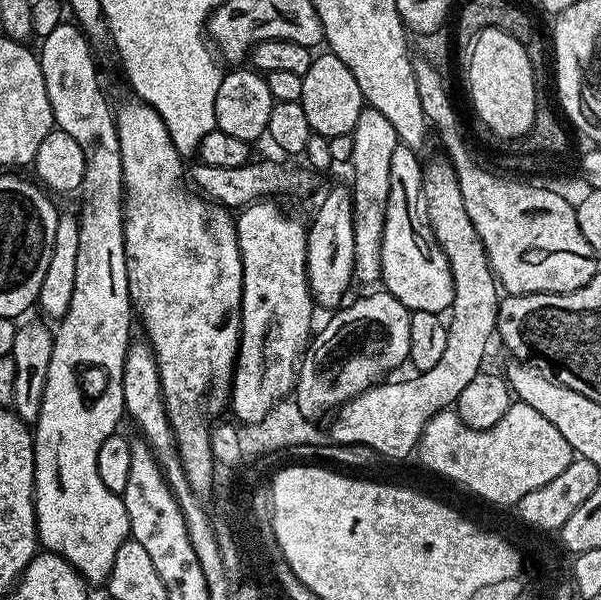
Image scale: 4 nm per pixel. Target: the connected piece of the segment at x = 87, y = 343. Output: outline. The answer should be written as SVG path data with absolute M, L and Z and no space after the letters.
M64 24L53 28L47 38L42 39L38 47L37 57L41 64L41 72L45 76L45 92L49 96L49 104L53 108L55 125L58 129L69 132L73 140L77 140L77 145L81 147L81 152L85 155L85 180L81 187L83 194L83 212L78 213L79 220L79 239L77 240L77 277L73 280L73 300L69 300L69 308L63 318L58 319L53 333L53 356L49 356L49 372L45 380L45 396L41 396L41 412L37 420L33 423L33 437L35 440L35 523L39 533L39 545L44 551L52 554L60 554L88 584L95 582L106 583L113 571L113 562L116 559L117 550L121 548L127 539L131 538L131 525L129 524L129 512L125 512L125 504L122 497L109 488L101 481L101 476L97 472L97 448L109 440L111 434L120 429L119 421L124 421L125 411L123 408L123 369L127 359L127 347L133 341L131 335L131 318L133 322L133 307L131 304L131 293L129 292L129 280L127 279L127 253L125 252L125 236L123 235L123 216L125 213L125 195L123 192L123 169L121 168L121 140L117 140L117 128L115 127L115 116L113 106L107 103L107 98L103 95L103 90L99 87L99 74L95 71L96 55L87 43L87 37L83 31L75 24Z

